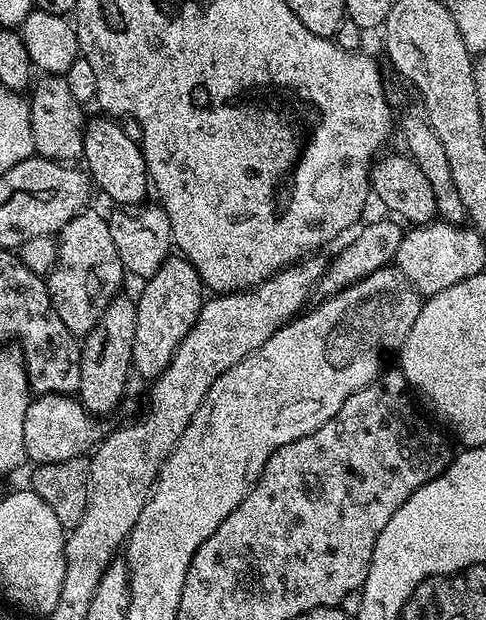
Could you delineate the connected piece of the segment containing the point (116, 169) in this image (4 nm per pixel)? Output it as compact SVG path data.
M97 114L94 120L93 117L86 119L83 164L92 183L96 187L98 184L117 203L114 205L137 206L146 199L144 196L151 192L149 171L145 165L145 156L141 152L140 143L134 137L132 140L117 124L120 123L116 119L105 114Z

